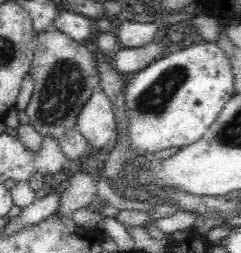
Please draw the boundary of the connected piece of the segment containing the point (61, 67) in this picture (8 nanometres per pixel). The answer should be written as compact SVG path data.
M50 29L35 35L37 46L32 61L34 88L25 113L29 125L34 127L41 137L55 137L57 140L67 129L76 129L77 115L91 98L93 89L99 85L99 74L95 69L91 47L75 42L60 30Z

